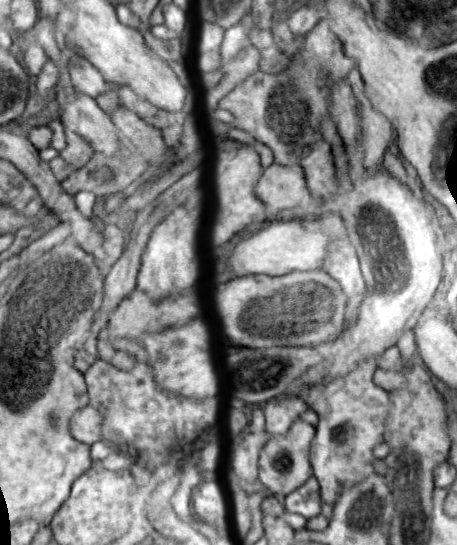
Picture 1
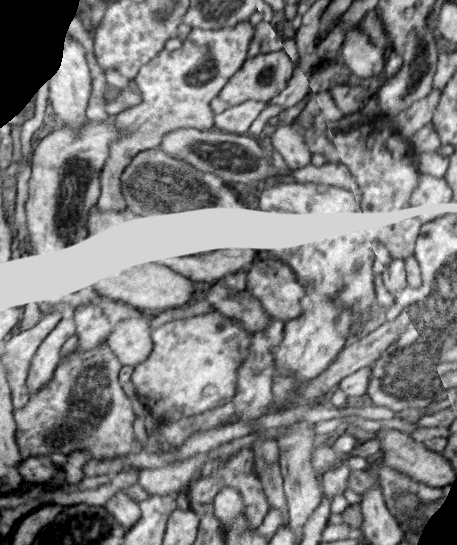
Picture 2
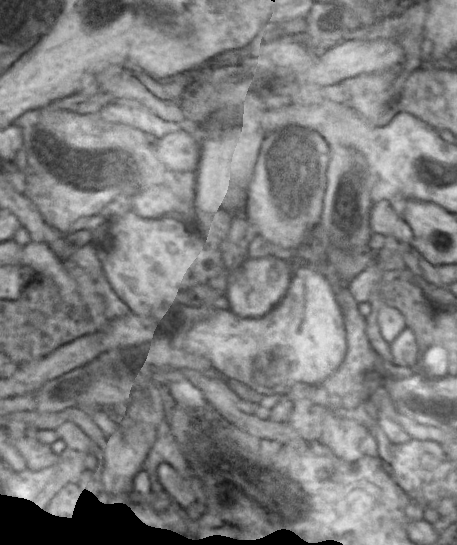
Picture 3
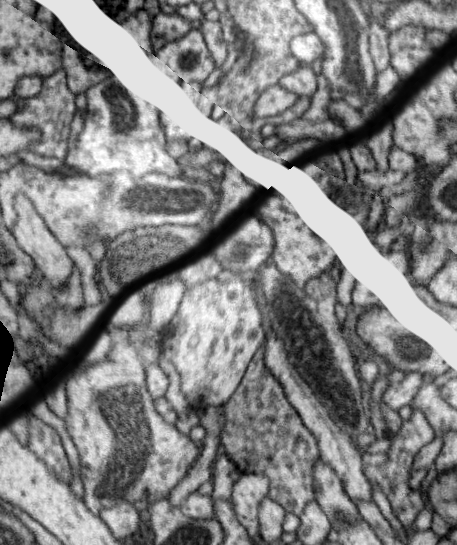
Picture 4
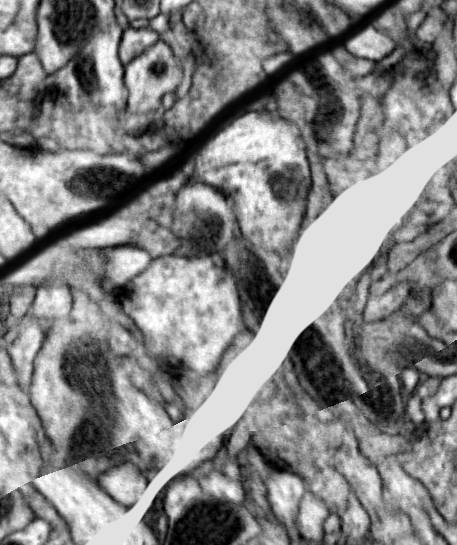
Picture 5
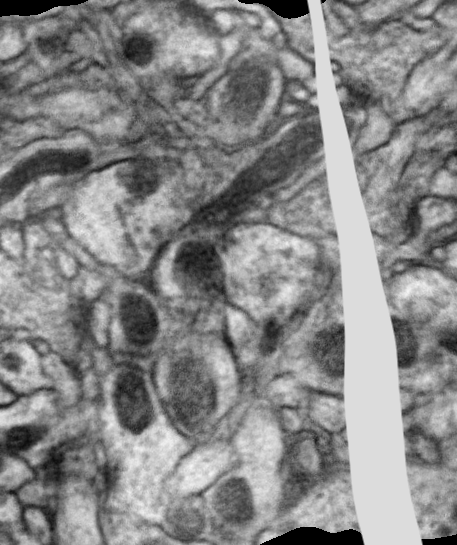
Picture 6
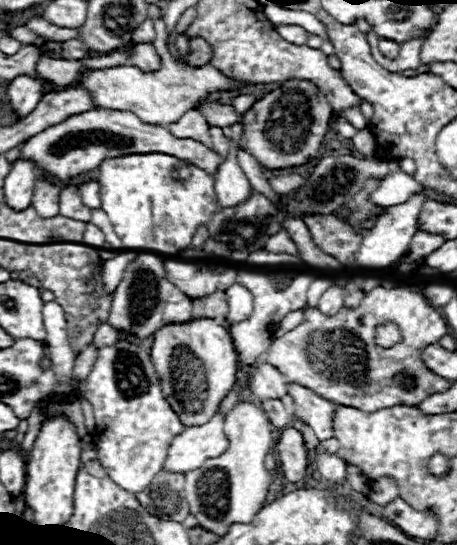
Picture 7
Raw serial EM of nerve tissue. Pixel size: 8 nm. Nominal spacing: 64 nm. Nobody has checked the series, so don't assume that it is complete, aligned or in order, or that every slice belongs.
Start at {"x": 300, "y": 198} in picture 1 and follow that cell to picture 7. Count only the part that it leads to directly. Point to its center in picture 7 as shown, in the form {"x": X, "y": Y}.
{"x": 331, "y": 303}

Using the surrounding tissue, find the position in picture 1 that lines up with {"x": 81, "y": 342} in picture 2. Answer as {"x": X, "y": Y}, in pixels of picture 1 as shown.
{"x": 328, "y": 163}

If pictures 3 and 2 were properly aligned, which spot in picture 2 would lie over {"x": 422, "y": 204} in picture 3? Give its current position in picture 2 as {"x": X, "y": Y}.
{"x": 229, "y": 85}

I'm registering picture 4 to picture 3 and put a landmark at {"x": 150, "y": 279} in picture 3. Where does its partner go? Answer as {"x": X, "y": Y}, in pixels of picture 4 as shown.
{"x": 223, "y": 351}

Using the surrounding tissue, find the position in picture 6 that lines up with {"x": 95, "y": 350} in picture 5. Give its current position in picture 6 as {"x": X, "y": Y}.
{"x": 327, "y": 345}

